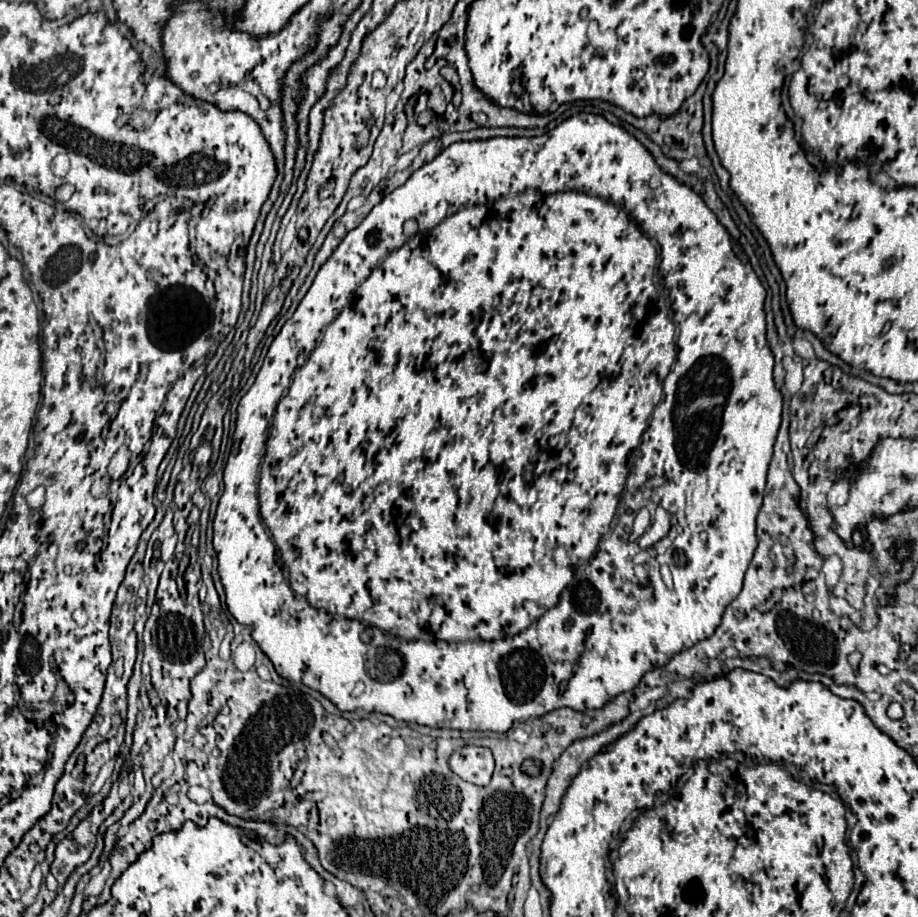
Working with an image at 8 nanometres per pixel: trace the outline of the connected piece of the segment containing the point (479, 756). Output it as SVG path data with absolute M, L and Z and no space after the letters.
M464 746L452 754L450 768L460 778L476 786L486 786L494 772L494 758L492 758L490 748Z

